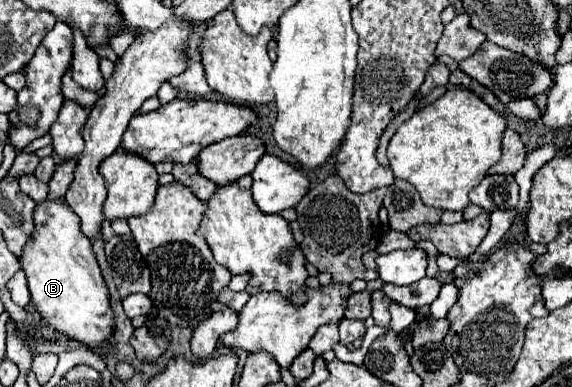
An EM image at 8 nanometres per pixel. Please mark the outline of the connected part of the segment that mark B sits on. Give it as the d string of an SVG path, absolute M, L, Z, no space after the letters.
M45 199L35 207L35 235L33 241L25 247L21 267L27 275L29 291L31 291L31 303L35 305L37 313L43 321L47 321L55 331L83 343L89 351L105 357L109 351L109 343L115 333L115 313L109 301L109 289L103 281L99 263L95 259L91 239L83 235L79 227L79 217L73 213L73 209L65 201L49 201Z

